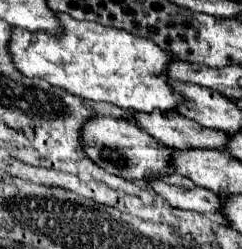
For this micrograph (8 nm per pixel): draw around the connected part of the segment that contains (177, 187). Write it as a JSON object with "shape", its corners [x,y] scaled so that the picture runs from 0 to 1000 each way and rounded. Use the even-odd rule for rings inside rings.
{"shape":[[[723,691],[698,707],[665,707],[649,723],[607,731],[657,787],[674,787],[715,835],[798,843],[822,859],[888,859],[913,851],[913,795],[855,755],[798,739],[764,707],[731,707]]]}

